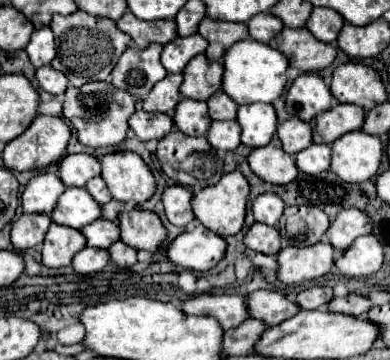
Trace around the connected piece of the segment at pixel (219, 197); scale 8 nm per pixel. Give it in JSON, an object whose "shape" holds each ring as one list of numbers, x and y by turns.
{"shape":[[234,171,234,173,226,173,222,175,222,179,216,185,204,187,200,193,196,193,192,197,192,211,194,217,210,231,228,237,228,235,236,235,242,225,244,225,244,215,246,215,246,203,248,203,248,195,250,195,250,187,248,181,244,179,242,173]]}

